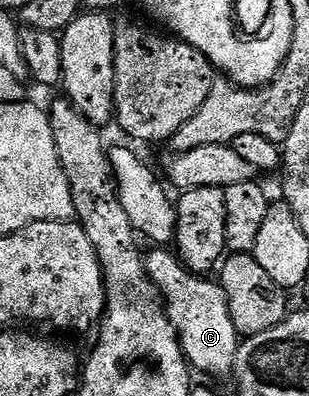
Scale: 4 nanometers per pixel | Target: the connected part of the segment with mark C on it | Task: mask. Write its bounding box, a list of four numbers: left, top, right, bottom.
[145,249,241,376]

